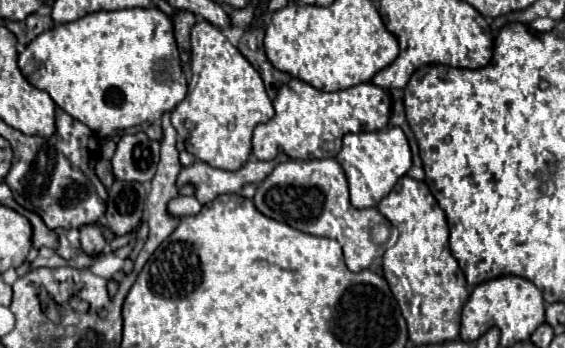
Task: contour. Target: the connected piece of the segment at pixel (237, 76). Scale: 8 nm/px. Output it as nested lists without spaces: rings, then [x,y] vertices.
[[[208,21],[192,27],[192,79],[188,97],[172,111],[172,125],[184,139],[186,151],[196,159],[226,171],[240,169],[252,151],[252,131],[274,117],[272,101],[266,95],[260,73],[248,59]]]

